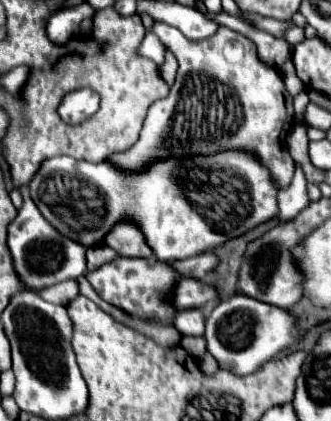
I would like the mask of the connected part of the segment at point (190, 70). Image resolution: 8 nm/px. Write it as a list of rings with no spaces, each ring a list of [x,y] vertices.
[[[155,23],[153,33],[177,57],[177,79],[171,93],[149,107],[139,141],[125,153],[113,153],[107,161],[125,171],[139,171],[149,161],[169,155],[249,149],[269,167],[279,187],[287,187],[295,171],[295,161],[287,151],[287,131],[295,117],[287,107],[279,71],[257,57],[247,37],[225,27],[203,41],[189,41],[179,29],[161,23]]]

